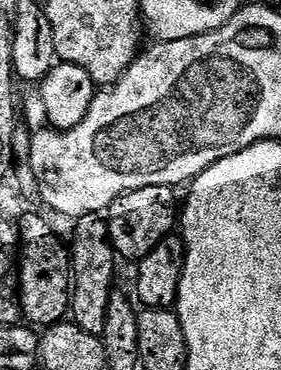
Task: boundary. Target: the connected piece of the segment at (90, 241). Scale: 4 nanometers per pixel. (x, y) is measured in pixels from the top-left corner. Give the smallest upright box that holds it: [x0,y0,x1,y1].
[69,214,117,334]

